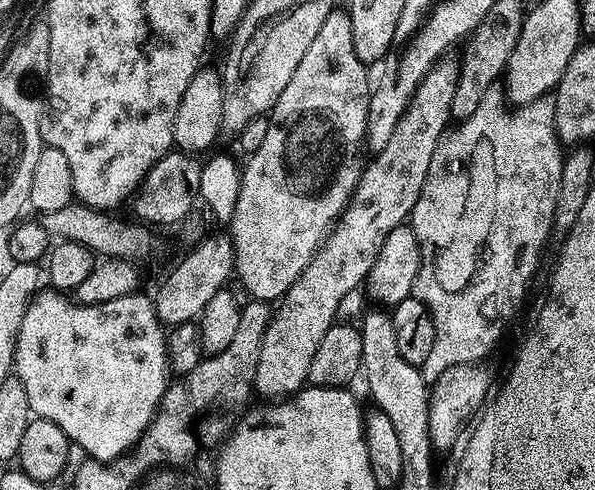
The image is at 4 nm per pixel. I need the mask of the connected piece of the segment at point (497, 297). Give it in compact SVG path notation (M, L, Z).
M491 88L486 91L484 100L476 108L471 118L465 119L458 131L447 133L438 143L436 152L432 156L432 164L428 164L428 176L424 188L420 192L420 200L416 200L416 208L412 215L414 236L418 241L418 249L422 251L422 260L418 268L418 281L416 283L417 297L426 305L430 312L430 319L434 322L434 339L432 340L432 352L428 352L428 360L424 360L421 366L422 376L427 384L433 384L444 372L448 372L453 366L481 363L481 358L486 358L493 348L494 333L497 332L497 322L501 318L510 318L514 309L522 302L534 273L538 270L538 261L542 258L542 249L550 238L550 229L556 226L554 203L558 196L558 180L562 171L563 147L558 141L556 124L554 123L554 100L553 97L537 98L529 102L527 106L519 106L505 110L502 107L504 94L501 89Z

